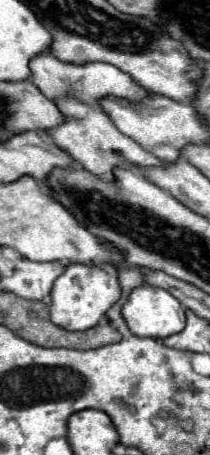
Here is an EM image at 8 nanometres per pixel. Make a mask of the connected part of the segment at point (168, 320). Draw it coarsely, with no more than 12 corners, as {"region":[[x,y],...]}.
{"region":[[148,284],[132,290],[122,316],[136,336],[178,334],[182,304]]}

